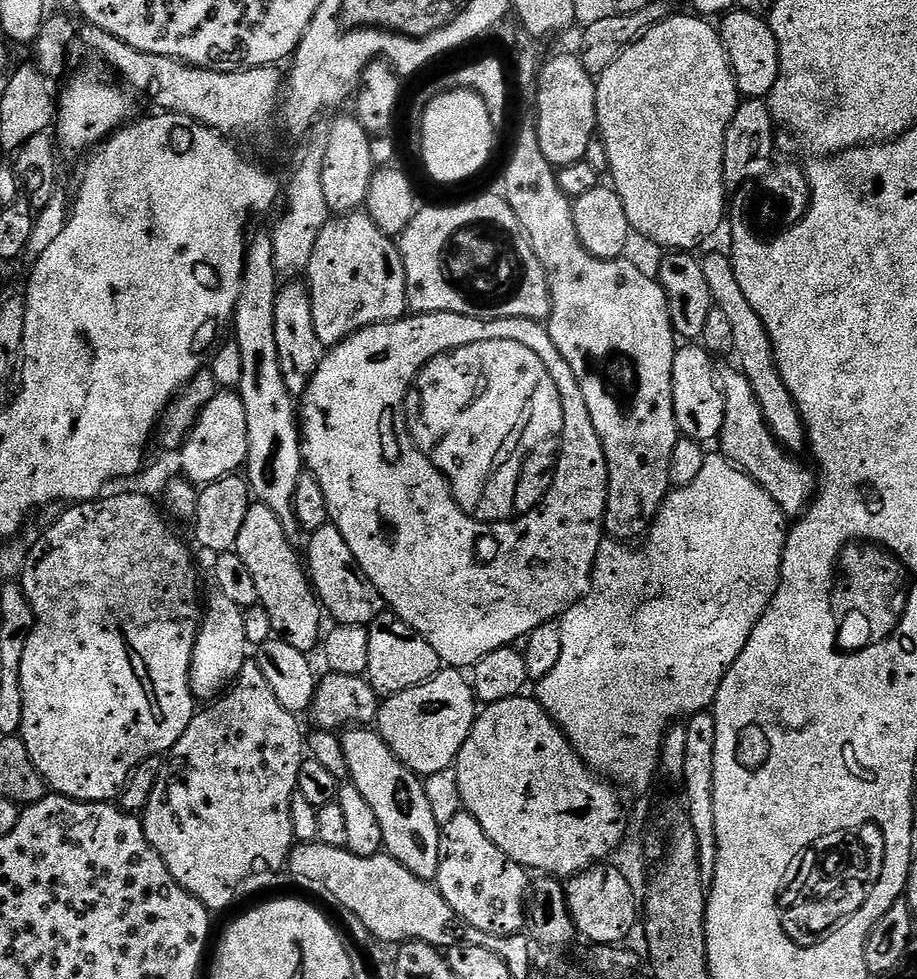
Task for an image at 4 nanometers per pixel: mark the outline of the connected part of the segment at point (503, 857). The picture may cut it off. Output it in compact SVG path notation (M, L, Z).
M457 810L447 821L443 821L438 842L438 874L434 887L446 898L450 910L458 914L470 926L477 930L486 930L486 934L500 936L514 935L526 924L526 901L530 895L530 876L518 862L514 862L490 838L486 838L486 830L478 826L478 818L474 818L463 810Z

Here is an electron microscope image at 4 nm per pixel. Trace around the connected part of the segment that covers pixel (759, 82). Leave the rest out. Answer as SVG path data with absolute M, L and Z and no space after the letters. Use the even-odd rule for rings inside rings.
M733 10L719 21L718 31L728 55L728 65L732 67L732 77L736 79L737 93L744 98L767 97L772 91L774 82L780 80L780 42L774 38L771 23L763 16L755 16L743 10Z

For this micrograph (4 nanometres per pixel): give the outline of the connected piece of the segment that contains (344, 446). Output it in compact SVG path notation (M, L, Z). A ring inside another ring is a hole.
M422 312L405 315L403 320L391 320L385 324L375 324L369 328L363 328L353 336L346 337L342 343L327 349L321 355L316 372L308 379L308 389L304 391L302 403L304 403L304 408L302 404L298 412L300 452L304 455L307 471L311 472L314 478L318 478L318 486L322 486L322 494L326 494L329 521L335 524L336 529L342 534L342 538L346 538L346 546L350 546L354 558L358 558L358 566L362 566L366 578L370 578L370 582L374 582L385 605L402 622L406 622L417 634L426 638L426 642L430 642L430 646L434 646L434 654L438 654L441 665L461 670L471 669L482 658L486 658L486 654L494 654L494 650L515 645L516 639L519 641L521 638L528 637L538 626L553 623L569 608L573 608L592 587L592 567L598 550L606 539L604 531L604 515L608 501L606 454L602 450L598 430L594 430L594 422L590 422L590 410L586 410L586 398L582 398L582 390L574 378L574 370L570 370L566 358L562 358L562 354L558 354L558 346L554 346L547 327L541 321L526 318L483 320L482 318L466 318L466 314ZM491 340L519 342L522 346L534 350L534 354L538 354L538 358L542 358L542 366L546 366L546 370L550 370L550 378L554 378L554 386L558 386L564 415L564 425L560 435L560 454L556 457L556 470L552 474L552 484L548 488L544 500L526 515L499 524L483 524L480 520L473 520L471 516L463 512L452 496L452 487L448 485L448 479L432 465L432 459L428 457L427 452L422 452L416 447L413 437L406 427L406 420L404 424L404 399L407 396L409 399L410 389L415 385L416 376L435 356L441 356L444 352L453 352L462 346L470 346L474 342L490 342Z

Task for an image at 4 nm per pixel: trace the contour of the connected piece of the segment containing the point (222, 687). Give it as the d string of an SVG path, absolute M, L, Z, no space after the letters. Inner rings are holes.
M219 592L207 599L198 638L195 640L191 664L191 692L198 702L219 699L235 683L250 650L245 632L244 611L236 602ZM204 700L204 701L203 701Z

